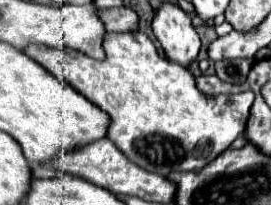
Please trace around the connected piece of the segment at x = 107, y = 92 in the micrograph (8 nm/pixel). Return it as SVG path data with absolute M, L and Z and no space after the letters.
M140 31L106 33L104 51L104 61L90 59L78 51L44 45L30 45L24 53L106 111L112 119L108 139L142 169L160 175L198 171L246 131L254 101L252 91L206 95L198 89L190 69L160 57L154 43Z

